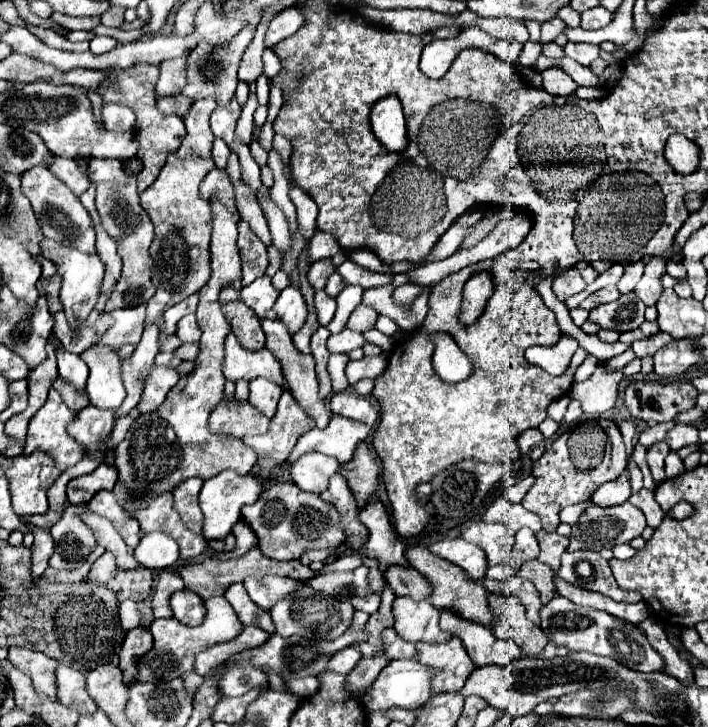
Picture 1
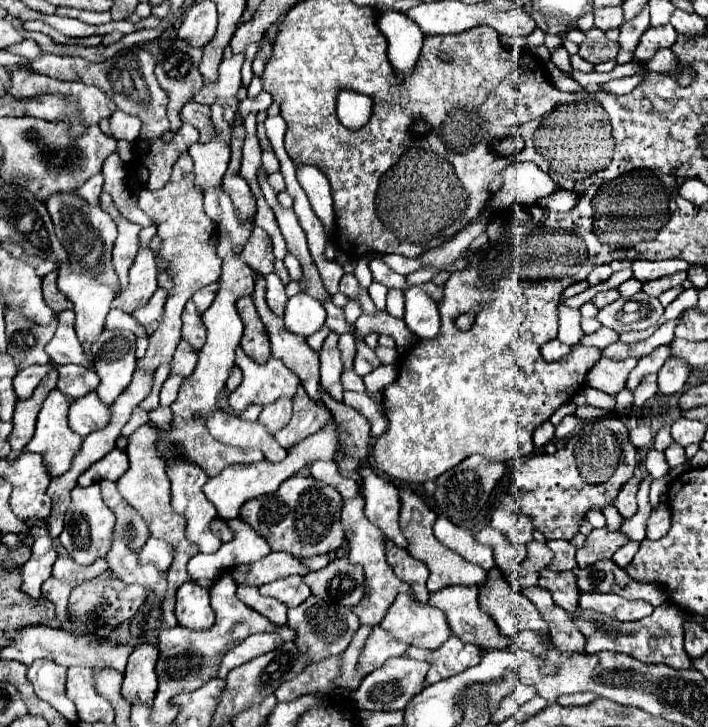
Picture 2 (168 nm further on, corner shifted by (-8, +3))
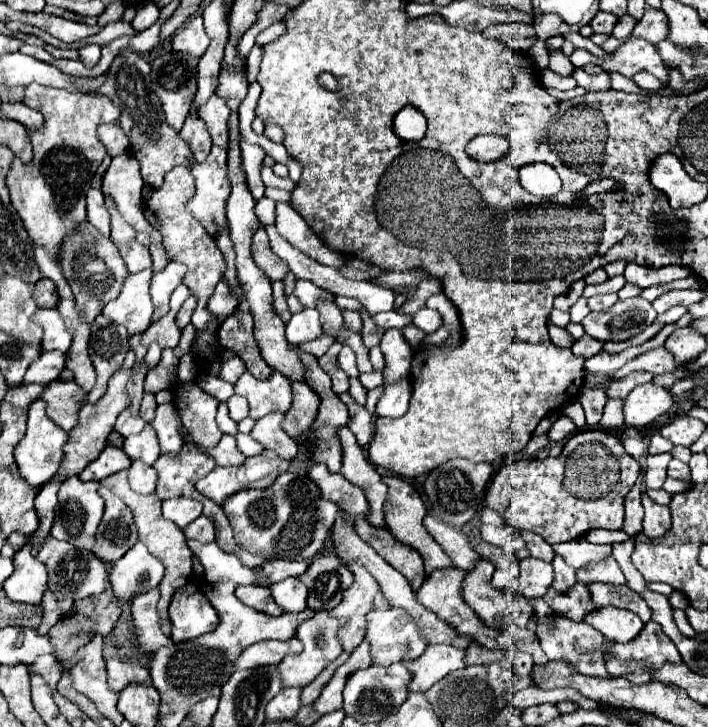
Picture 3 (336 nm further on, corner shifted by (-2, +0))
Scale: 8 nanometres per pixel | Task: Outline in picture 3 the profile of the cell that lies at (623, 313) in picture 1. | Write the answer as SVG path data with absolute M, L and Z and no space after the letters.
M642 297L618 301L612 309L604 313L590 313L582 327L588 335L610 341L610 339L630 339L638 333L642 333L652 321L656 319L656 311L650 301L644 301Z

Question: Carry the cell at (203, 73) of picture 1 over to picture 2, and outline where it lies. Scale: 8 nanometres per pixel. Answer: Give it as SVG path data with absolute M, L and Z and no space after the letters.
M234 54L230 60L222 60L218 70L218 82L204 84L204 88L194 96L200 104L214 104L218 102L224 108L224 118L234 124L234 116L238 110L236 92L240 88L240 68L242 68L242 54Z

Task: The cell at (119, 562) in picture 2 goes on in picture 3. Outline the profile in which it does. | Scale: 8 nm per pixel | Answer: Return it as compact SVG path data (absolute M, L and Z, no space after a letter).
M158 589L138 593L132 599L132 619L134 619L136 635L146 653L154 653L158 647L172 643L172 639L168 639L160 627L160 617L156 611L158 599L160 599Z

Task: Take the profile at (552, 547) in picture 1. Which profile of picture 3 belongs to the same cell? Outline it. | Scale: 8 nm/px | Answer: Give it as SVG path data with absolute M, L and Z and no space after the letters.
M560 555L554 557L552 565L554 565L554 583L552 583L552 587L556 591L568 591L576 583L576 569L570 567Z

